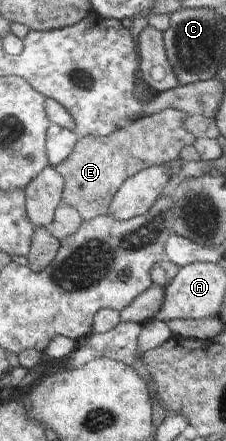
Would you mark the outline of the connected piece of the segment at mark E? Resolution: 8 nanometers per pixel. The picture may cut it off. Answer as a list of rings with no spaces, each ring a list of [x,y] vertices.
[[[168,108],[143,116],[108,137],[93,134],[79,137],[71,155],[54,167],[64,180],[63,204],[77,209],[83,220],[108,216],[113,197],[127,179],[145,169],[180,159],[181,149],[194,145],[197,138],[185,127],[187,117],[189,114],[179,109]]]

